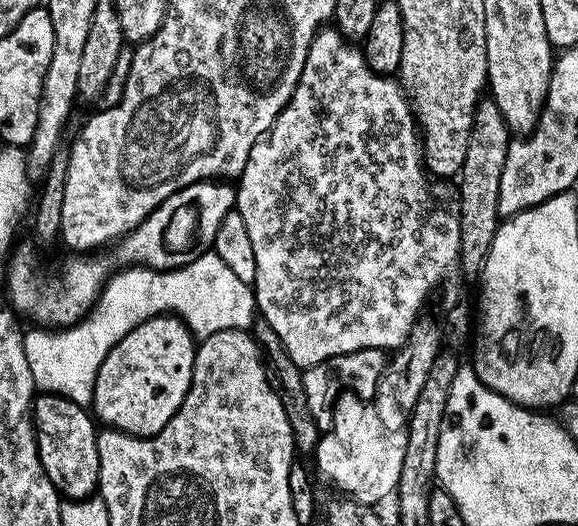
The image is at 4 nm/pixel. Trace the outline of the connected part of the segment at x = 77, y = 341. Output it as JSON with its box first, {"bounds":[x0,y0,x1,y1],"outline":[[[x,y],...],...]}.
{"bounds":[25,252,257,406],"outline":[[[207,252],[194,259],[191,263],[180,265],[178,269],[147,269],[143,265],[121,267],[116,270],[101,288],[92,309],[81,320],[64,327],[33,327],[25,335],[27,363],[31,367],[34,386],[41,393],[54,393],[60,397],[71,399],[71,403],[92,406],[95,379],[99,375],[99,367],[103,359],[139,323],[152,317],[172,315],[180,317],[181,322],[192,331],[194,338],[204,339],[219,331],[232,329],[248,330],[255,320],[257,299],[250,285],[243,283],[227,268],[227,263],[219,259],[215,252]]]}

